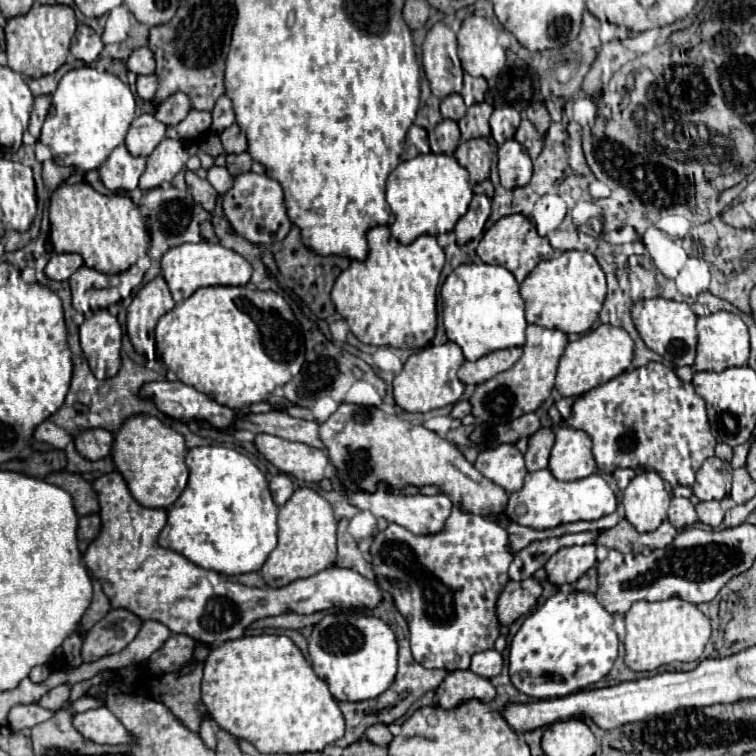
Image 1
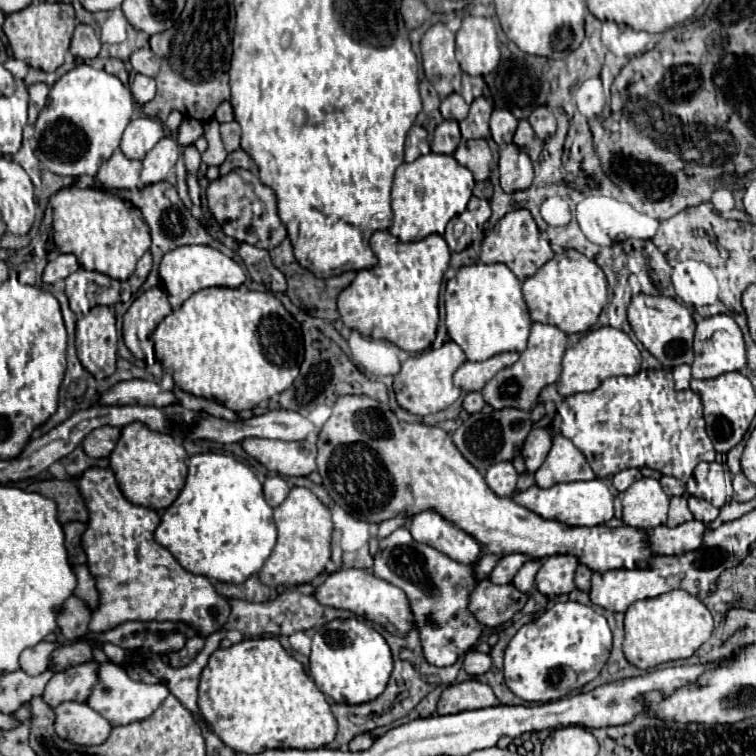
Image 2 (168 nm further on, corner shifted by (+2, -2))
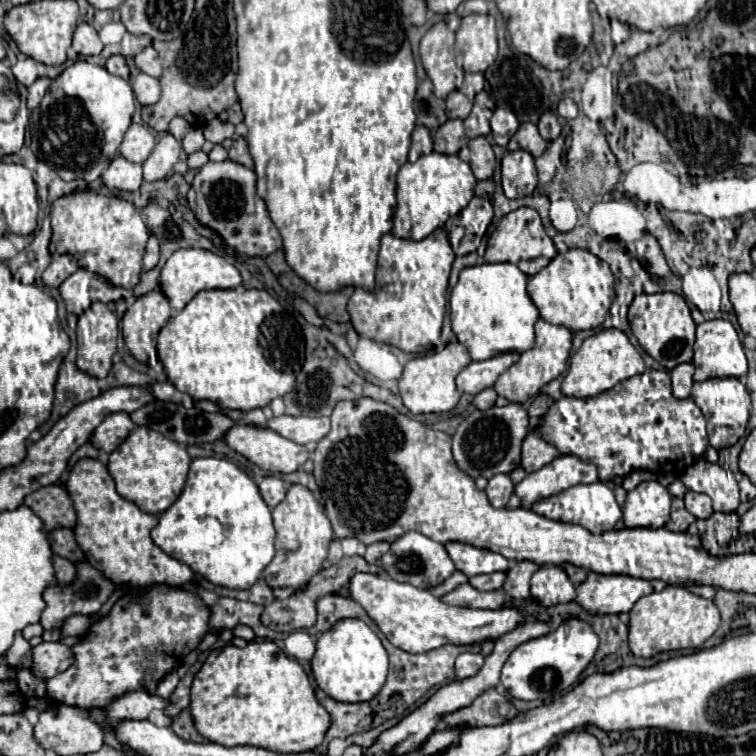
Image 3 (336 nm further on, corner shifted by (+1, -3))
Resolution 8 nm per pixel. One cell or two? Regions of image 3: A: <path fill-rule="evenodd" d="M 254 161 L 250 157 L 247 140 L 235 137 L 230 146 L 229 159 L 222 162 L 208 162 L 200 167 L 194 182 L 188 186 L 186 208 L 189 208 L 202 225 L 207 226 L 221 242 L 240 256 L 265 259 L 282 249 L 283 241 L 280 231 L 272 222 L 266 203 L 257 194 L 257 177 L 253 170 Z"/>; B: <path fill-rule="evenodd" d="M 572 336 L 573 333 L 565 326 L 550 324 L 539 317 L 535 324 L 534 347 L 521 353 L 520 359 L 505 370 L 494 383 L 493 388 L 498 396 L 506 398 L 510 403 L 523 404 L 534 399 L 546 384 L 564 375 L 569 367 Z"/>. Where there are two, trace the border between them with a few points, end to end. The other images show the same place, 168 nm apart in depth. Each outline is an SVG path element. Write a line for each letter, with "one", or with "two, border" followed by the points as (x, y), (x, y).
A: two, border (228, 159), (242, 163), (252, 169)
B: one

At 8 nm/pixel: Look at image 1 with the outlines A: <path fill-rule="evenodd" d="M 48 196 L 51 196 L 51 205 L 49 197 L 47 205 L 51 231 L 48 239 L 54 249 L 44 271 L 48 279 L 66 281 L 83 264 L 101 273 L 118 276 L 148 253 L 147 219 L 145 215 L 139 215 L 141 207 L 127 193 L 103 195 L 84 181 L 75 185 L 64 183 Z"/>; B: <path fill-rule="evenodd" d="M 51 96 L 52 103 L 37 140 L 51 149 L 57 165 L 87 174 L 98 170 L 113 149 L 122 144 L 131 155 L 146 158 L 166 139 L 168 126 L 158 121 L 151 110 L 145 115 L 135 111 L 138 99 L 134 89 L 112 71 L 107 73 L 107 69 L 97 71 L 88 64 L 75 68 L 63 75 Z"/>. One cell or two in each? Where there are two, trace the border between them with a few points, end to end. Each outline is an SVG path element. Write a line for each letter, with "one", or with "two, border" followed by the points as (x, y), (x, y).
A: two, border (54, 253), (76, 252), (84, 263)
B: two, border (137, 112), (126, 130), (124, 143)

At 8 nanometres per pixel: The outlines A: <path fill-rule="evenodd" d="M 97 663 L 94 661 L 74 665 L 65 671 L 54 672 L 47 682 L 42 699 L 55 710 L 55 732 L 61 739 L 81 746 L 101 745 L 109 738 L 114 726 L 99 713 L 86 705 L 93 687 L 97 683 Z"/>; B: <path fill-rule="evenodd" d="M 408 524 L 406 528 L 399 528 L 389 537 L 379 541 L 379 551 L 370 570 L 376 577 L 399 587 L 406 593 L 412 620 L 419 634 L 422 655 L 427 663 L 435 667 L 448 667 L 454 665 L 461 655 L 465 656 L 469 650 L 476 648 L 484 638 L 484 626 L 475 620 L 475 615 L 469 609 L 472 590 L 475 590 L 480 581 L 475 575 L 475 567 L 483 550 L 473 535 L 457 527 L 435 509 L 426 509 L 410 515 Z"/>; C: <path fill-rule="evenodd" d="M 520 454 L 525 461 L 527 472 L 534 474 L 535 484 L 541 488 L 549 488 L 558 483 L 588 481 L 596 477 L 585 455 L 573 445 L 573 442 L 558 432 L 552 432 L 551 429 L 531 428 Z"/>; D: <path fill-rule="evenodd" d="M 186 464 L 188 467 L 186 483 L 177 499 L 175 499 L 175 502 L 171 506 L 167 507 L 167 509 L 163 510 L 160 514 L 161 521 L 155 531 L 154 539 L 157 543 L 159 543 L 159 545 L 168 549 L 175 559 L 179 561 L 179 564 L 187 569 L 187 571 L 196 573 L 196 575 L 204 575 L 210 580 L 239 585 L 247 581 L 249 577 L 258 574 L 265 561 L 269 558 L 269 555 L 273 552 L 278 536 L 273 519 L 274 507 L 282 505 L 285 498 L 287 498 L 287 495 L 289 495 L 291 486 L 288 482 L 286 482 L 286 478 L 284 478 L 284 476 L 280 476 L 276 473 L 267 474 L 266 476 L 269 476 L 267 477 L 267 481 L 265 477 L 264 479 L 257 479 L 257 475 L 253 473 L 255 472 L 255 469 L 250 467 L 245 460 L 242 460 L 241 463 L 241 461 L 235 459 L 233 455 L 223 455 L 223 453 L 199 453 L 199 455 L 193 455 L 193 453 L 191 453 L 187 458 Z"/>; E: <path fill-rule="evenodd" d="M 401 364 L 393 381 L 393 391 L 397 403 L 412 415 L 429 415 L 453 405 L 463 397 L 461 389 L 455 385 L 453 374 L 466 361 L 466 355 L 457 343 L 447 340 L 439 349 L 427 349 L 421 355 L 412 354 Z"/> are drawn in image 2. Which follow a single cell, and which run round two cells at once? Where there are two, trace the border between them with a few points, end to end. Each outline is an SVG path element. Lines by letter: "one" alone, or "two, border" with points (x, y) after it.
A: two, border (85, 702), (66, 700), (53, 709)
B: two, border (406, 528), (418, 542), (428, 544), (454, 560), (463, 563), (478, 560)
C: two, border (553, 432), (549, 451), (534, 474)
D: two, border (263, 479), (261, 484), (264, 499), (273, 508)
E: one

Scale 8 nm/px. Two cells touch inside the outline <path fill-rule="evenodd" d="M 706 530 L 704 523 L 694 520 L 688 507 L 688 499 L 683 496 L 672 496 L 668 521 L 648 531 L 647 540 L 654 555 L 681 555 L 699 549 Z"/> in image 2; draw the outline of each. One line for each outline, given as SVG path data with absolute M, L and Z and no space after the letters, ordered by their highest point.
M672 496L670 498L666 525L669 527L677 527L677 525L682 525L691 520L694 520L694 517L688 507L688 499L685 499L683 496Z
M691 520L677 527L658 525L647 532L654 555L673 556L694 551L702 545L702 537L707 528L701 521Z

